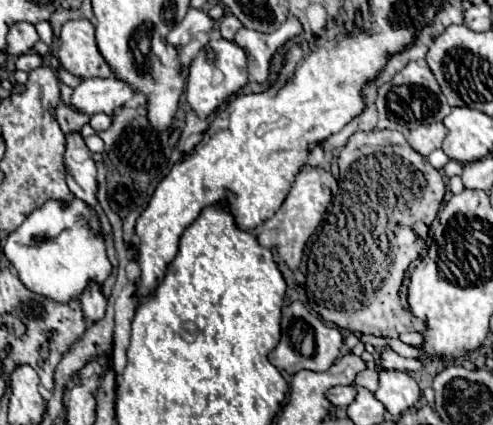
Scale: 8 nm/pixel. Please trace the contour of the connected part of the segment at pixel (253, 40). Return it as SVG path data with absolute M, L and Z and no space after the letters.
M287 16L283 26L279 26L273 32L257 32L241 26L235 34L235 42L245 50L247 62L249 62L249 74L259 84L265 84L269 74L269 62L277 48L281 48L289 38L297 36L301 32L301 24L295 16Z

